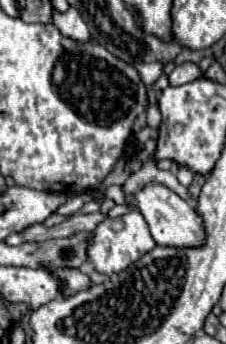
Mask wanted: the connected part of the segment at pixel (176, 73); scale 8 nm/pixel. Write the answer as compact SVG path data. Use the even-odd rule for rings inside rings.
M186 62L176 66L172 73L168 76L169 83L172 86L179 86L191 82L202 76L199 66L192 62Z

